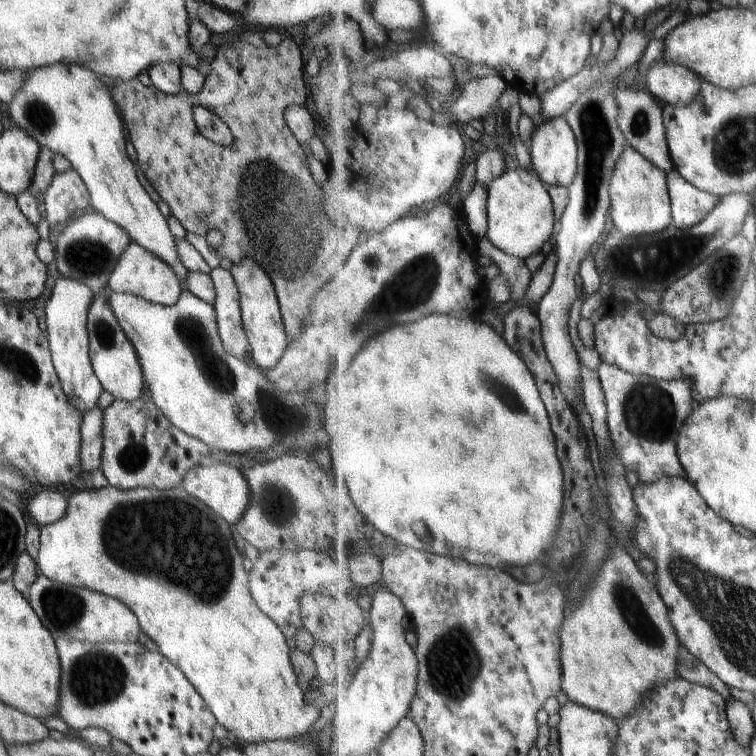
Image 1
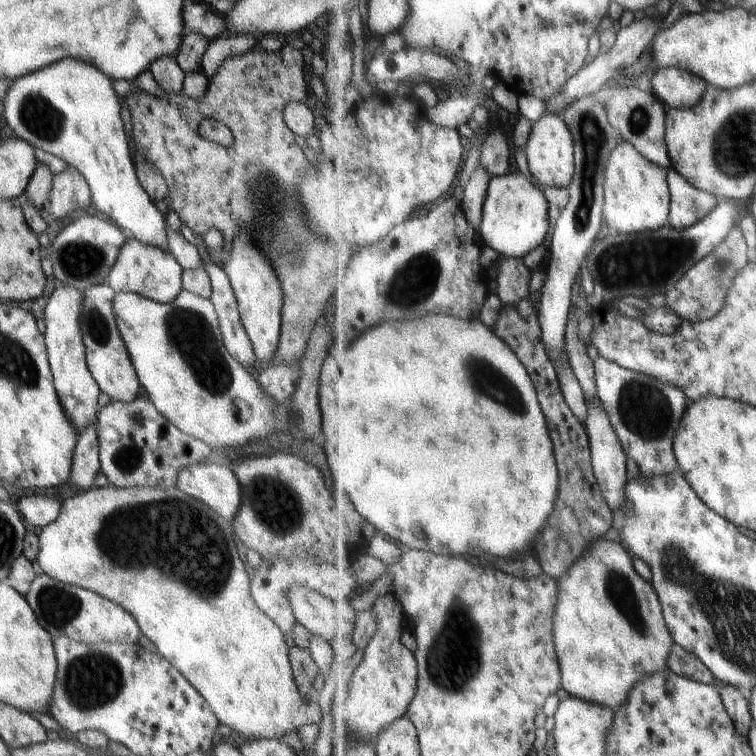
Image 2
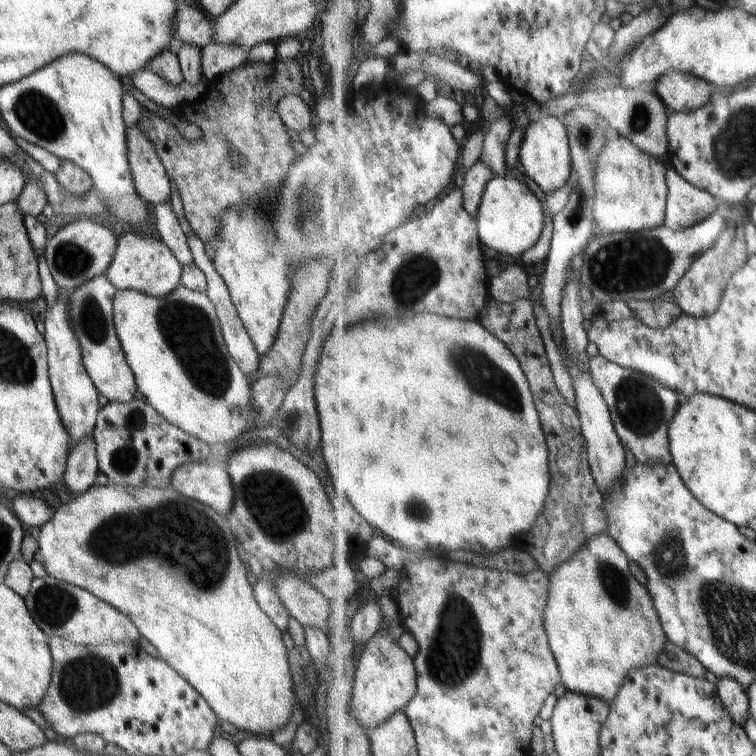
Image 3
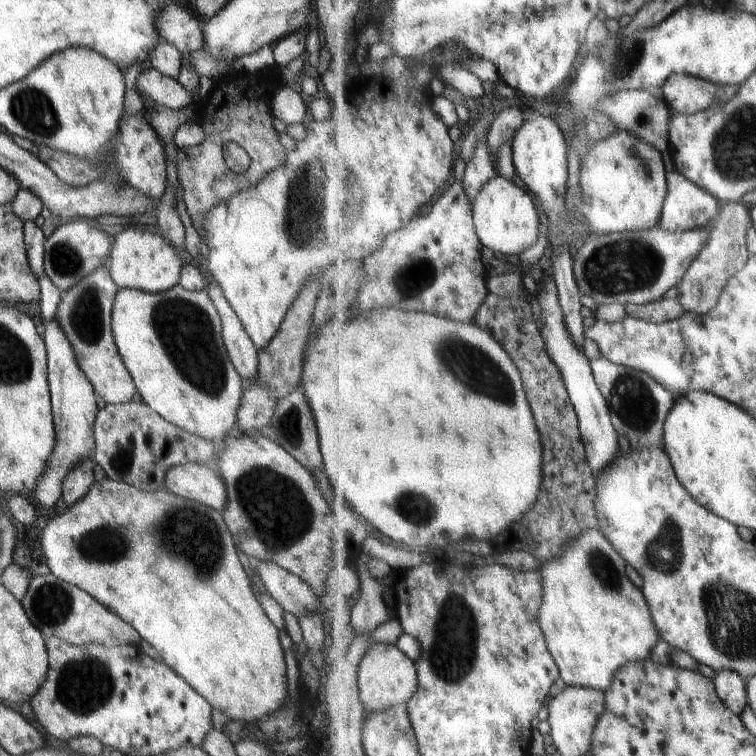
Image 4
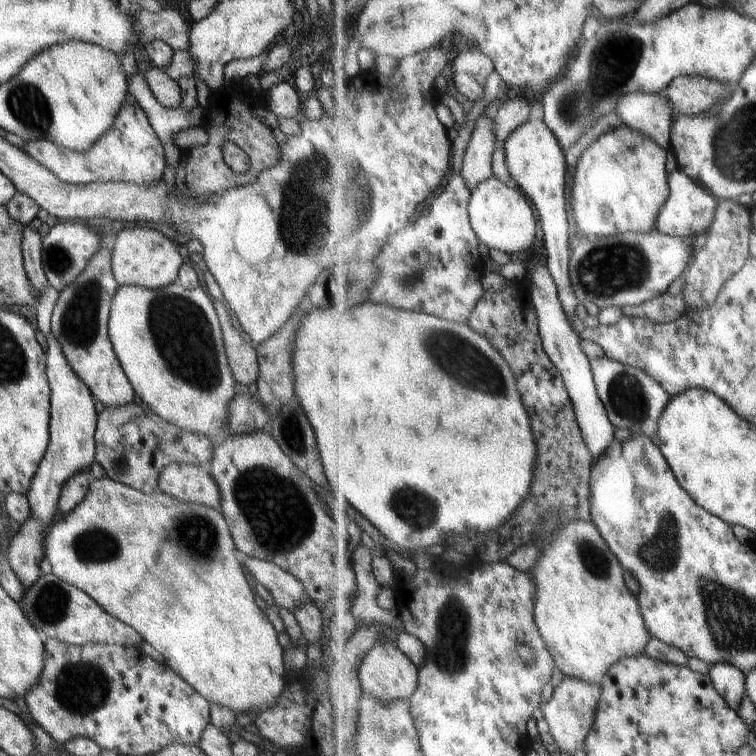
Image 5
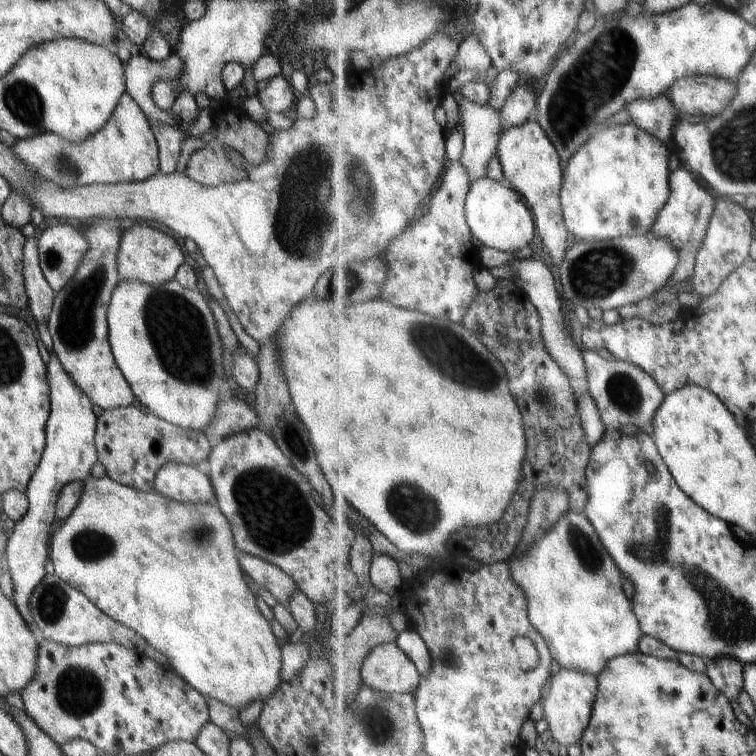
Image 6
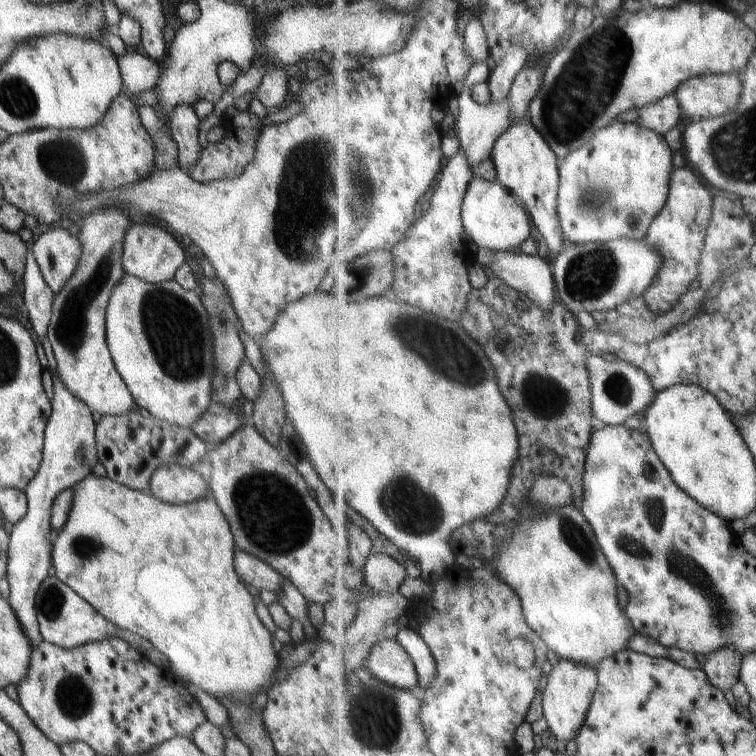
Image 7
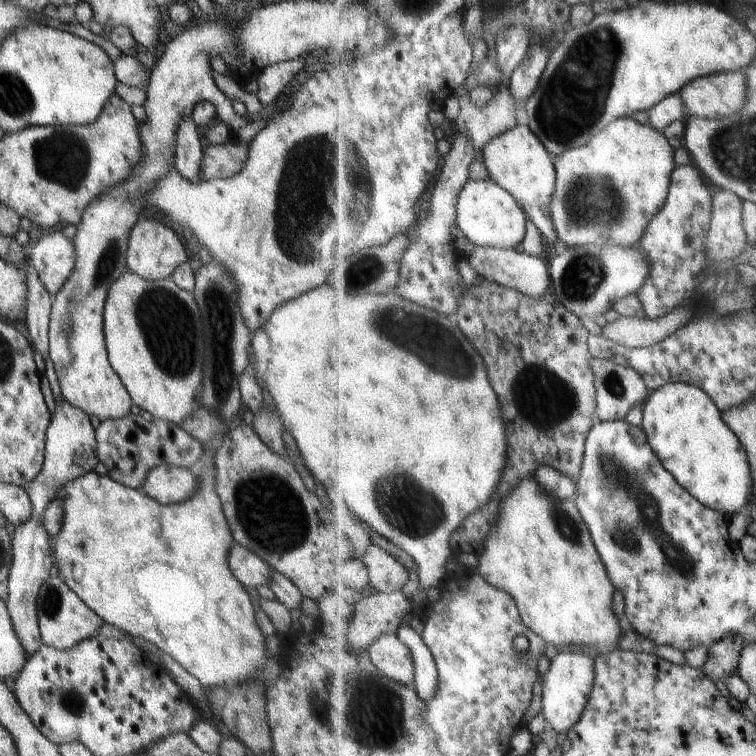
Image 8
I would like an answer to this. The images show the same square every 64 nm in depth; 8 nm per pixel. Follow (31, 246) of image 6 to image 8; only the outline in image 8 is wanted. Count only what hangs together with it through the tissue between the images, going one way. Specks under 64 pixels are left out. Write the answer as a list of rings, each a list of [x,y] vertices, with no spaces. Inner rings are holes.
[[[33,265],[25,268],[27,296],[25,297],[26,326],[32,346],[38,350],[46,362],[49,358],[49,319],[55,296],[50,294],[37,276]]]

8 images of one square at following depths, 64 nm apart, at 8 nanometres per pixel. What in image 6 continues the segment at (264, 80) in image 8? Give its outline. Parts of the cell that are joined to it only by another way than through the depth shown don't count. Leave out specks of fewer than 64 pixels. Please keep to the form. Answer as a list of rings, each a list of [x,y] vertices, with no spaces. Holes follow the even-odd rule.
[[[279,73],[272,76],[266,87],[256,95],[267,112],[291,116],[296,103],[294,91],[292,85]]]

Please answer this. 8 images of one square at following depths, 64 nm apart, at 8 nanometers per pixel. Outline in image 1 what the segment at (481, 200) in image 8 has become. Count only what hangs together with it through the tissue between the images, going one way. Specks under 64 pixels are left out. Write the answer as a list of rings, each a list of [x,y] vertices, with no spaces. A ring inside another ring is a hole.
[[[519,166],[496,178],[489,187],[489,239],[494,246],[518,258],[539,255],[558,232],[556,210],[548,186],[533,167]]]

